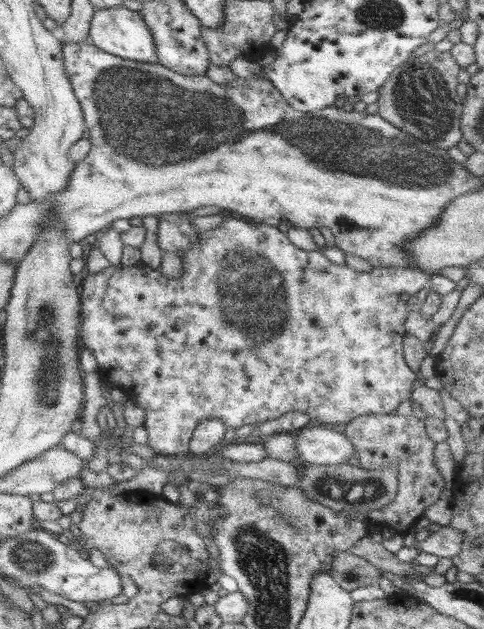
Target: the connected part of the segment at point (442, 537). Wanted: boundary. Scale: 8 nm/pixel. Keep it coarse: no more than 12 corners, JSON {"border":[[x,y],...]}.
{"border":[[440,527],[417,552],[452,559],[460,552],[461,532]]}

